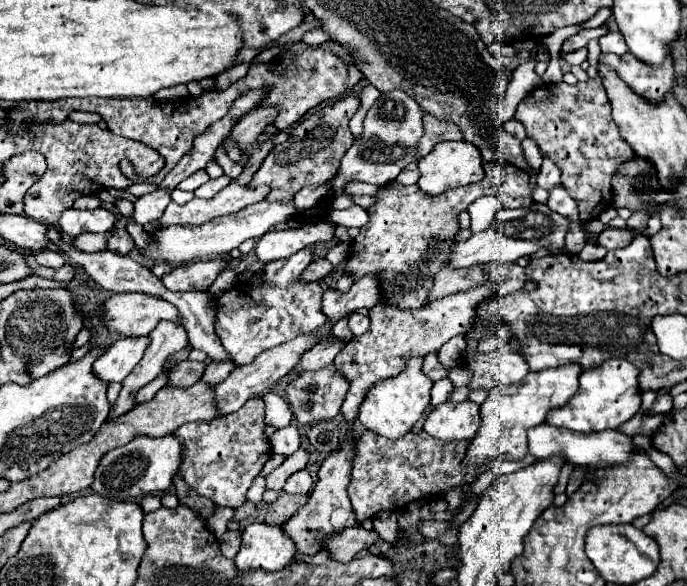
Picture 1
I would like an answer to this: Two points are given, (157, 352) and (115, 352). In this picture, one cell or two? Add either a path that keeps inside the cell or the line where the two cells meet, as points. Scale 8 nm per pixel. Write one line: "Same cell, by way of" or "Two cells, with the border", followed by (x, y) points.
Two cells, with the border (121, 382), (142, 360), (145, 350), (150, 344), (149, 336)

